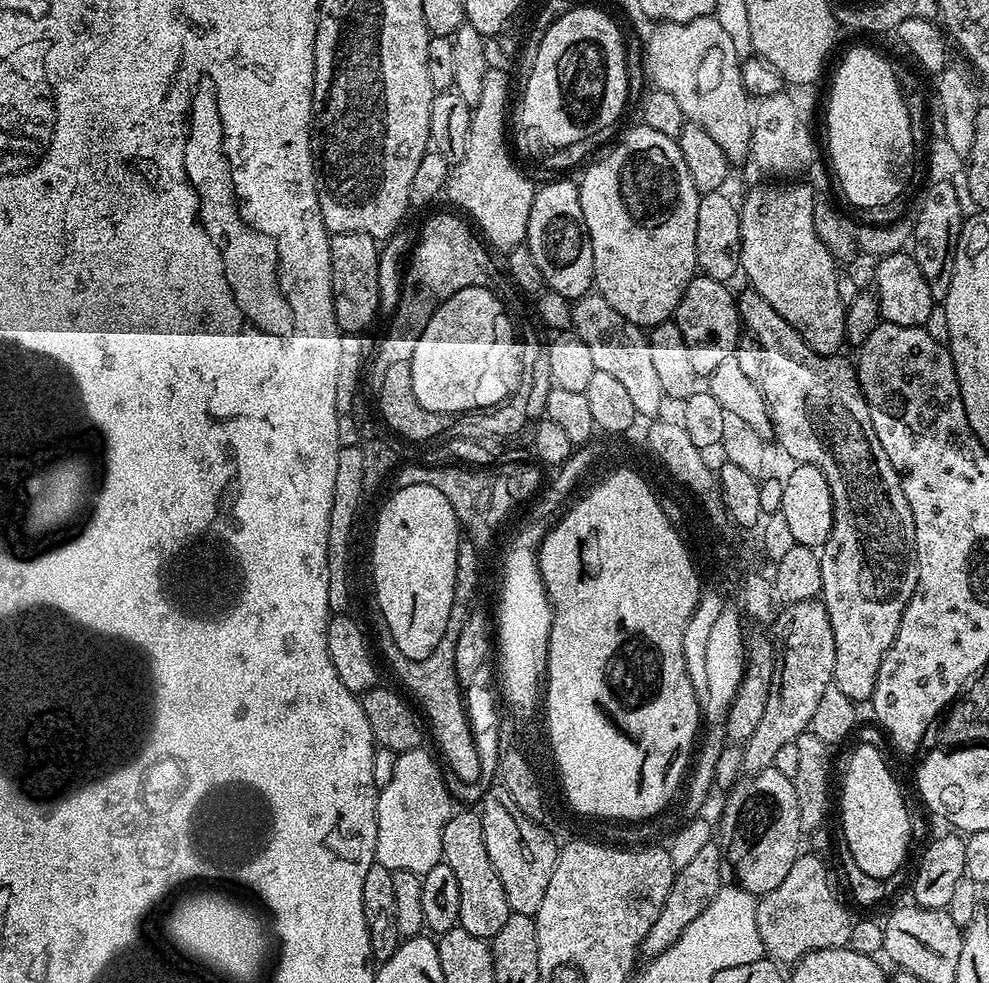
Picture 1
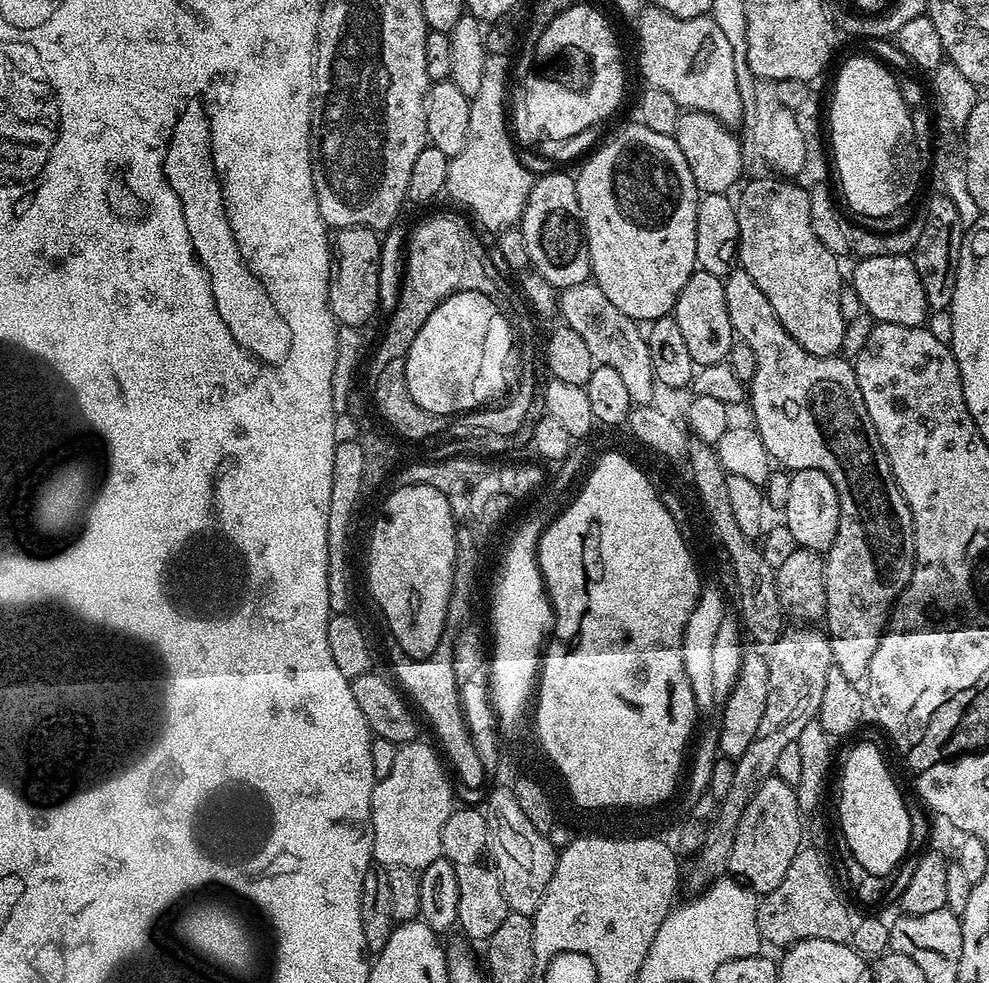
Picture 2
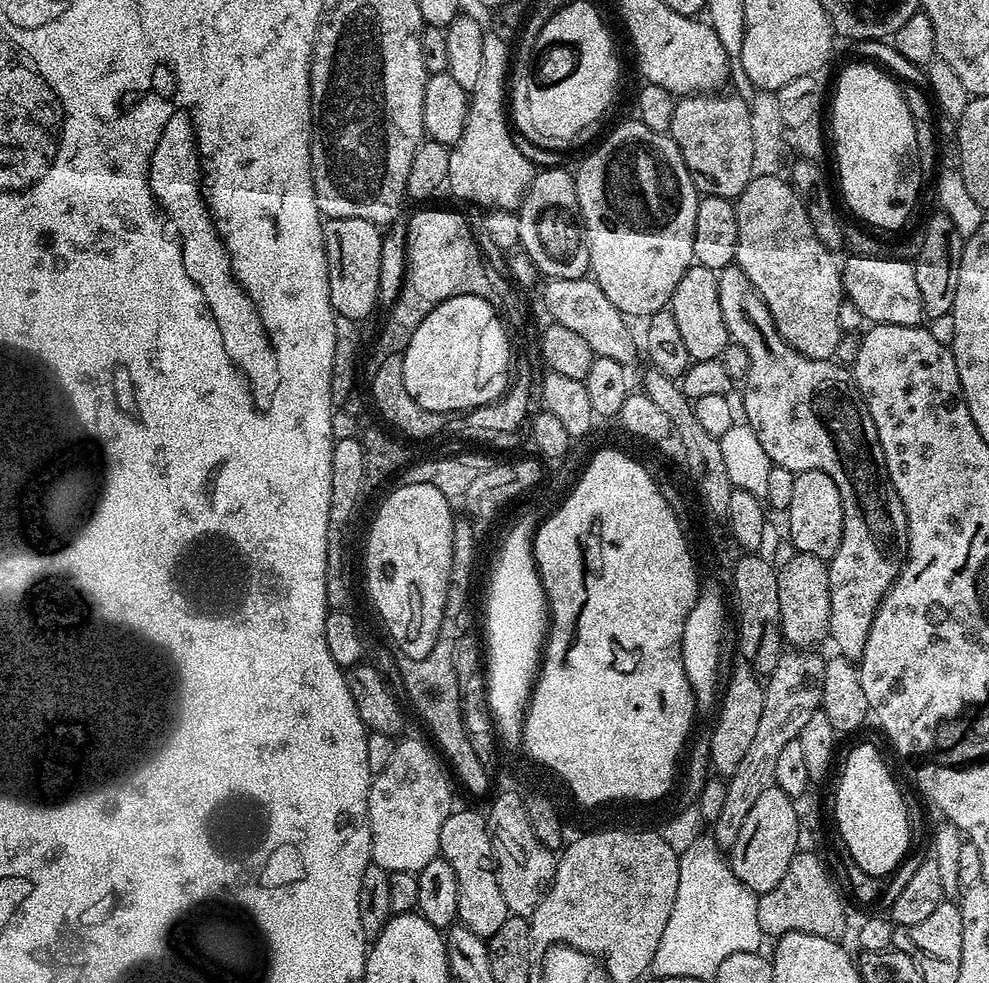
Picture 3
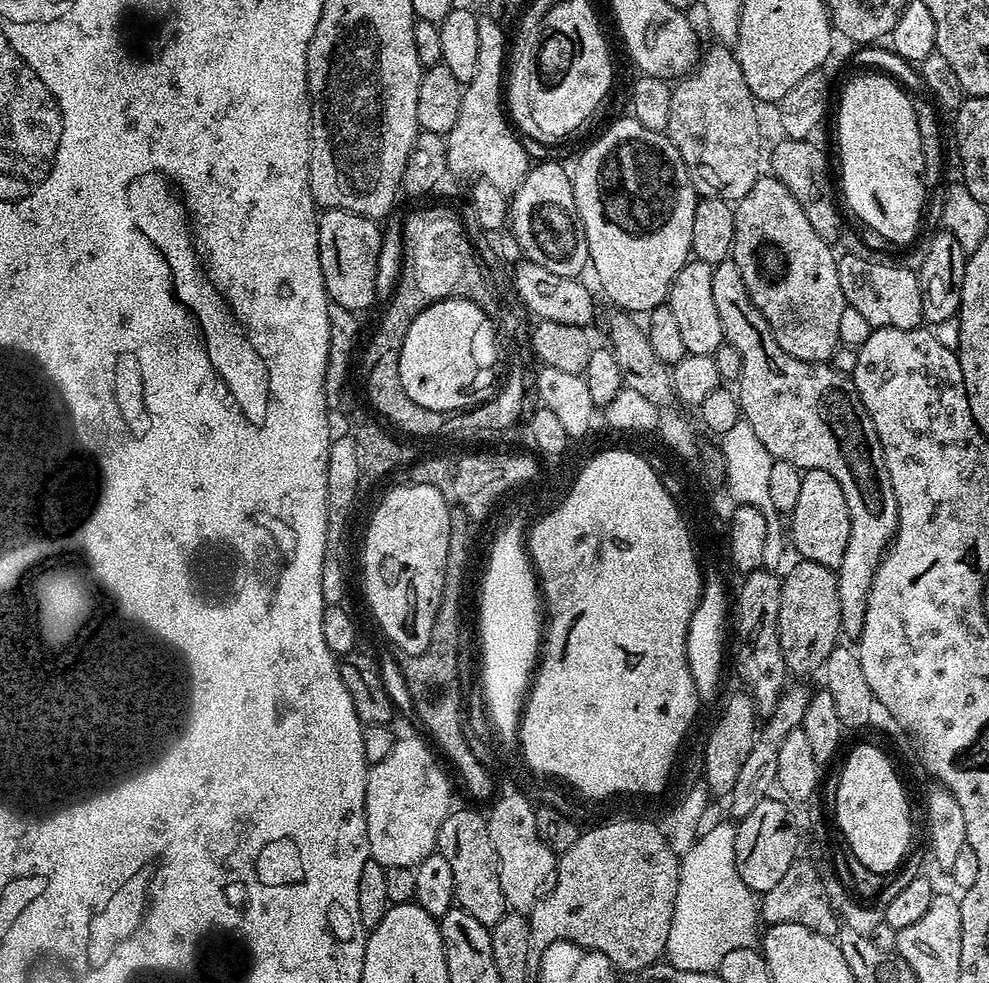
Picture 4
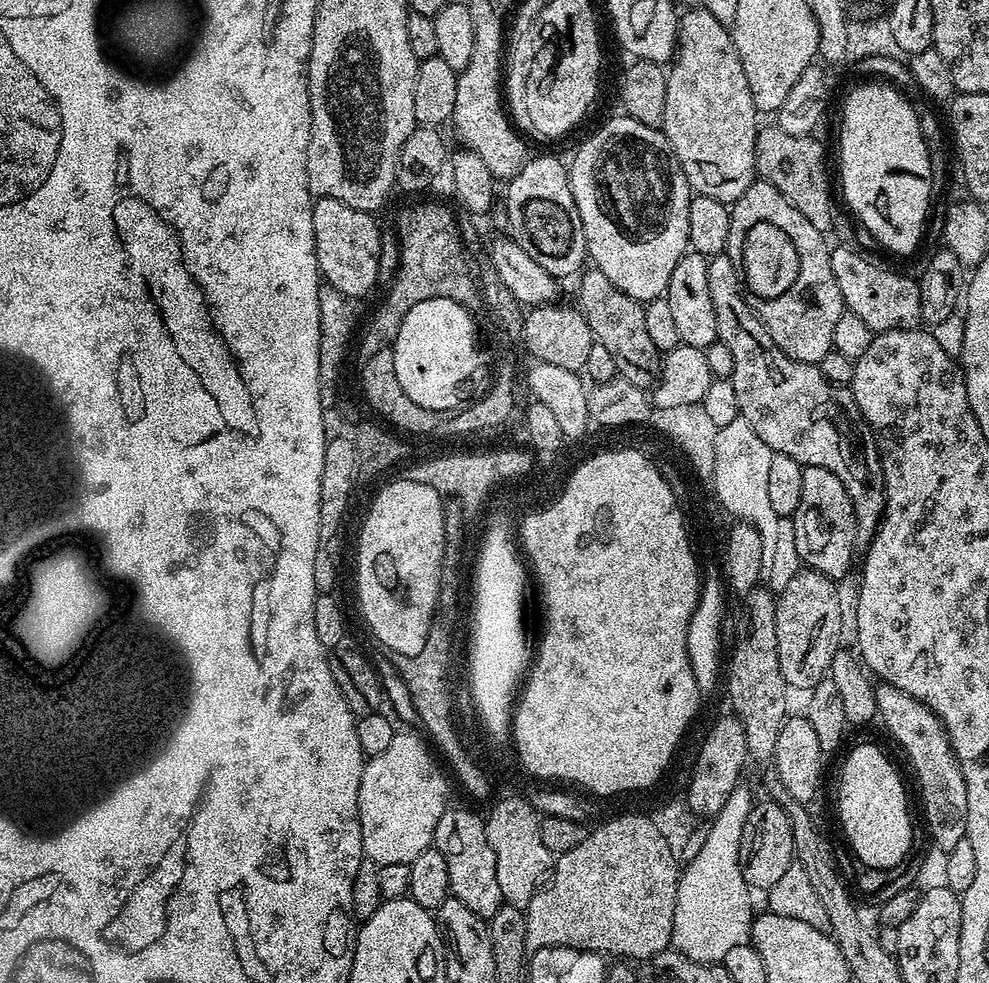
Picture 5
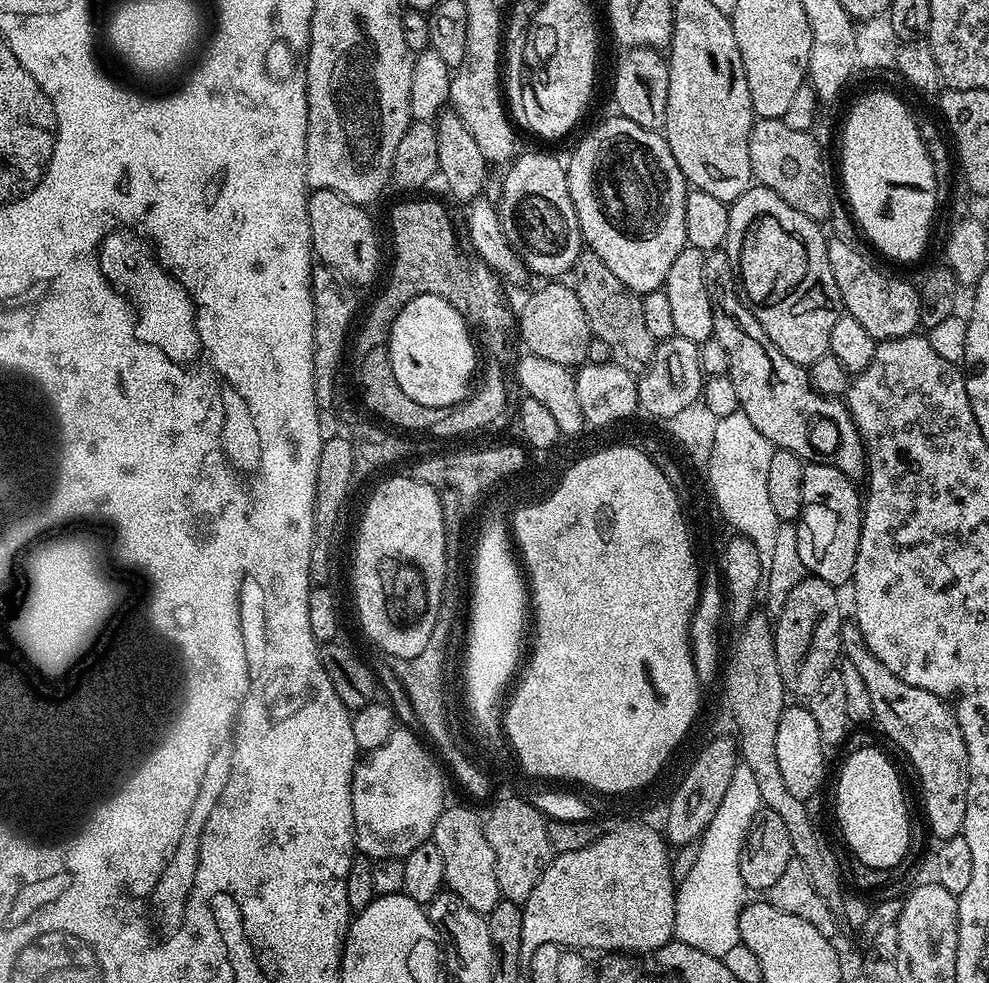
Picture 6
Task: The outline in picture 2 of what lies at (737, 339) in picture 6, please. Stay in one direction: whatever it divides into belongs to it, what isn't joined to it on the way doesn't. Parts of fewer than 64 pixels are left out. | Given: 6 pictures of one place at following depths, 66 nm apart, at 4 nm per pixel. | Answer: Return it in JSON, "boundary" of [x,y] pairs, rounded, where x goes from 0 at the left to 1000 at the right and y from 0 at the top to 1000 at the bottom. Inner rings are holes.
{"boundary":[[[741,273],[731,282],[731,286],[734,315],[738,315],[741,339],[747,346],[754,348],[758,356],[762,356],[764,375],[758,392],[759,430],[770,446],[778,465],[793,478],[831,478],[831,482],[843,490],[843,498],[847,498],[847,543],[843,543],[843,551],[833,566],[833,631],[837,649],[841,653],[843,679],[851,682],[857,692],[873,693],[880,682],[880,669],[884,669],[884,661],[888,661],[888,653],[894,648],[905,612],[920,592],[926,575],[922,524],[916,515],[916,507],[912,507],[912,498],[908,498],[900,470],[892,458],[892,450],[888,450],[884,429],[880,429],[880,421],[876,421],[876,409],[872,409],[872,397],[868,397],[862,367],[849,360],[828,362],[819,360],[819,356],[811,356],[811,352],[799,344],[791,328],[787,328],[783,311],[775,307],[775,299],[766,295],[766,287],[762,287],[762,283],[758,283],[752,273]]]}

